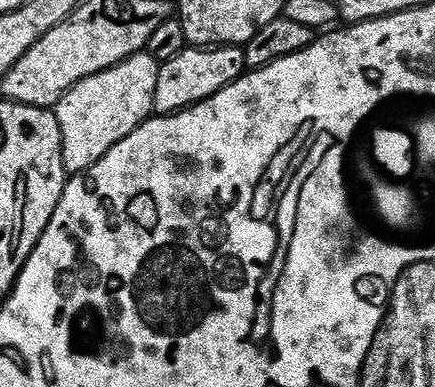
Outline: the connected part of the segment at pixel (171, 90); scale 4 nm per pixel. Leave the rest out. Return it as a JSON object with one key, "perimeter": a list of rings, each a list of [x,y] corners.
{"perimeter":[[[186,46],[171,61],[161,64],[159,77],[155,81],[153,110],[157,115],[176,115],[196,103],[210,99],[227,85],[246,74],[245,53],[241,47],[194,47]]]}

